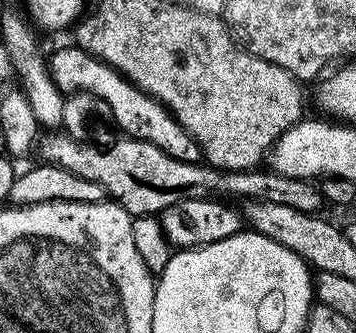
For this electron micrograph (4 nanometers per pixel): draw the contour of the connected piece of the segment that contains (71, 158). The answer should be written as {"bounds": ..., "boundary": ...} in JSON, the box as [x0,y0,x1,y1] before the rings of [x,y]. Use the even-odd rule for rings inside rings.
{"bounds":[37,133,325,217],"boundary":[[[47,133],[37,144],[37,155],[40,155],[38,158],[42,162],[58,163],[61,169],[77,173],[77,177],[97,181],[97,185],[105,188],[108,196],[124,207],[127,214],[132,217],[162,213],[166,207],[182,199],[260,199],[273,201],[276,205],[290,205],[293,209],[301,209],[301,213],[310,215],[316,214],[320,210],[319,206],[324,206],[325,203],[318,182],[309,179],[290,179],[270,169],[220,171],[218,167],[204,165],[202,162],[177,161],[177,157],[171,157],[169,153],[157,149],[157,145],[149,145],[149,141],[140,139],[119,137],[112,147],[102,151],[101,148],[94,147],[91,141],[75,139],[66,133]]]}

